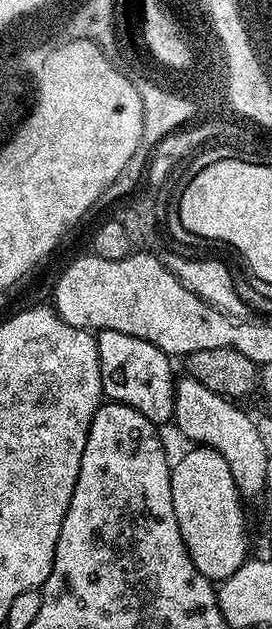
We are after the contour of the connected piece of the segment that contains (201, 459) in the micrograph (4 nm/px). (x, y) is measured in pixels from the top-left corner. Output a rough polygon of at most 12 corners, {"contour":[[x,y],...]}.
{"contour":[[203,445],[172,467],[174,513],[198,573],[250,555],[226,457]]}

